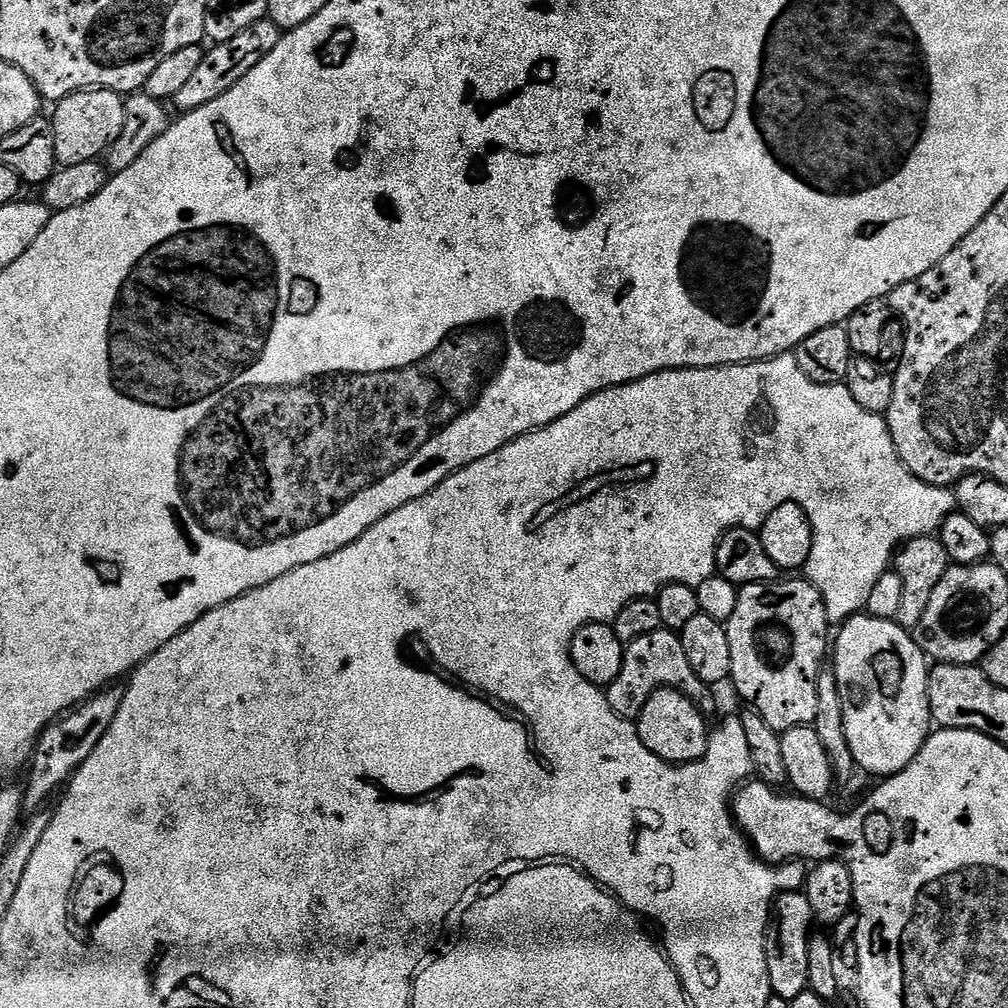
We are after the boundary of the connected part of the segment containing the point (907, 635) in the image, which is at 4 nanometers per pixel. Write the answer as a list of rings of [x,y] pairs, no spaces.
[[[861,614],[845,620],[837,632],[840,633],[834,636],[834,675],[842,698],[842,718],[846,722],[846,742],[850,742],[850,754],[854,754],[857,769],[865,768],[875,778],[898,774],[914,762],[934,728],[928,697],[929,657],[916,644],[916,636],[895,620]]]

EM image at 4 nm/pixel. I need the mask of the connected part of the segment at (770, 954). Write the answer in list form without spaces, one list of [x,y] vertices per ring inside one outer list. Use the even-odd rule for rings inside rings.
[[[803,891],[782,892],[772,902],[772,914],[768,921],[768,934],[764,941],[766,970],[770,974],[772,994],[792,1001],[798,994],[809,991],[809,951],[814,933],[814,921],[810,902]]]

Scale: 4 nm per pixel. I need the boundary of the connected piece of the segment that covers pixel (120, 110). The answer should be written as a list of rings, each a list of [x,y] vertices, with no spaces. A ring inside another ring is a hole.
[[[91,88],[88,92],[75,92],[59,101],[55,105],[56,113],[50,116],[52,129],[54,130],[54,154],[59,167],[69,168],[78,166],[78,162],[90,162],[100,160],[112,147],[113,142],[122,134],[124,125],[124,101],[125,97],[118,92],[111,92],[105,88]]]

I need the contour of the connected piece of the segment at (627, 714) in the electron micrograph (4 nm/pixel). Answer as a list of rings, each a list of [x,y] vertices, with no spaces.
[[[665,627],[654,630],[654,634],[638,638],[638,642],[626,645],[622,670],[618,670],[618,678],[607,685],[606,695],[614,714],[624,720],[635,721],[646,706],[650,694],[654,694],[659,688],[676,688],[679,692],[685,692],[701,712],[711,713],[712,696],[708,693],[711,692],[709,685],[703,684],[698,674],[690,670],[690,661],[686,658],[686,650],[682,650],[679,635],[669,632]]]

